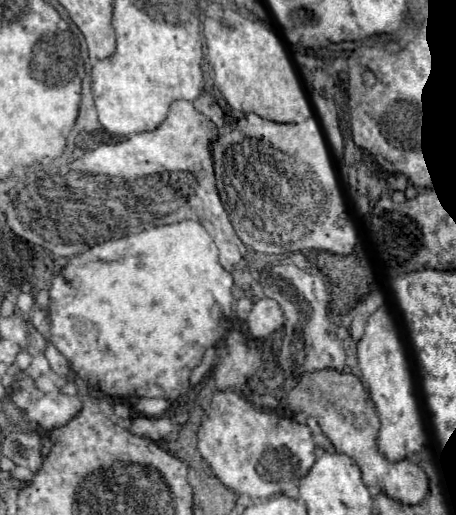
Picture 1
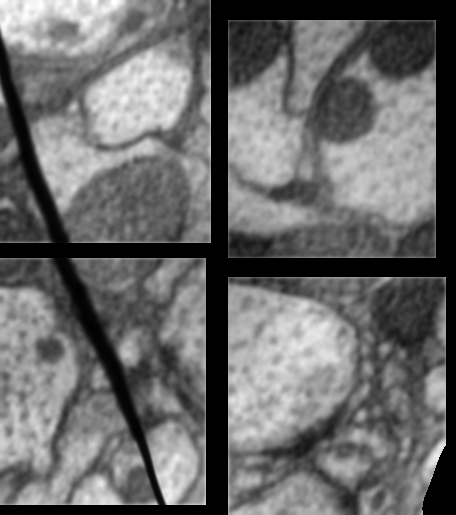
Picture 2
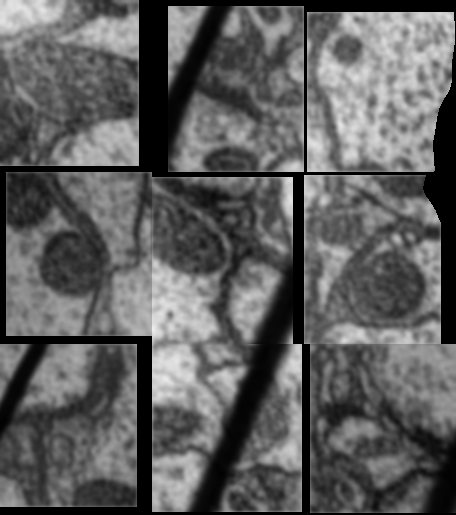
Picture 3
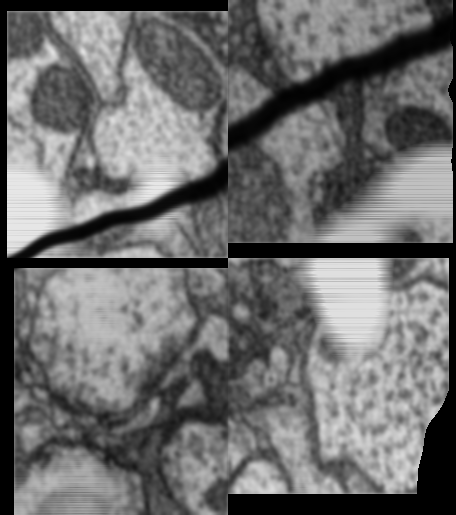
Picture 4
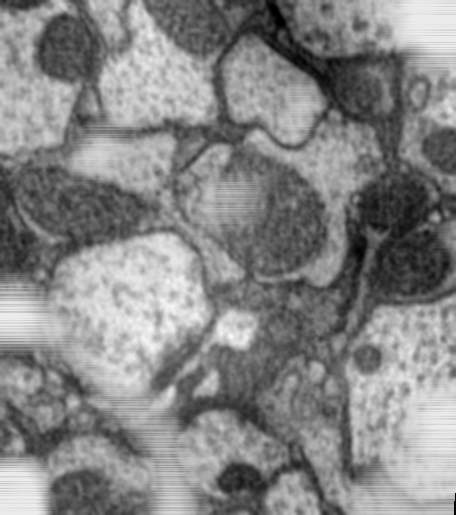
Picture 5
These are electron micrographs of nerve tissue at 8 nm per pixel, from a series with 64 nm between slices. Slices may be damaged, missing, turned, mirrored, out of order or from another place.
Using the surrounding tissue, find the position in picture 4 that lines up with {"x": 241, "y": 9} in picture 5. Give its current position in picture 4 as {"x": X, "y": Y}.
{"x": 228, "y": 41}

